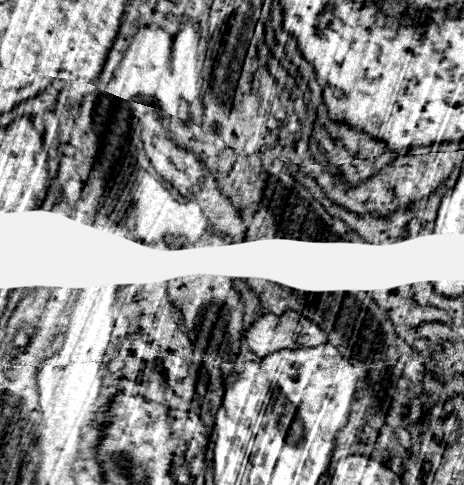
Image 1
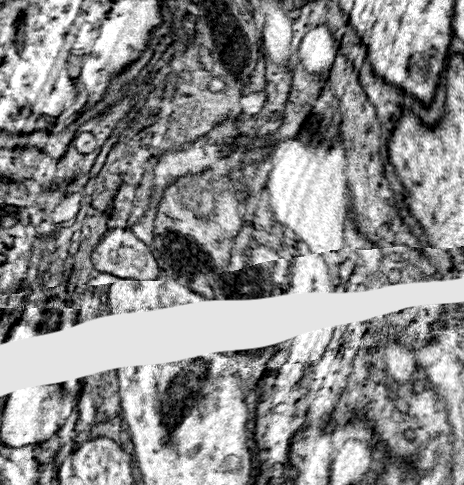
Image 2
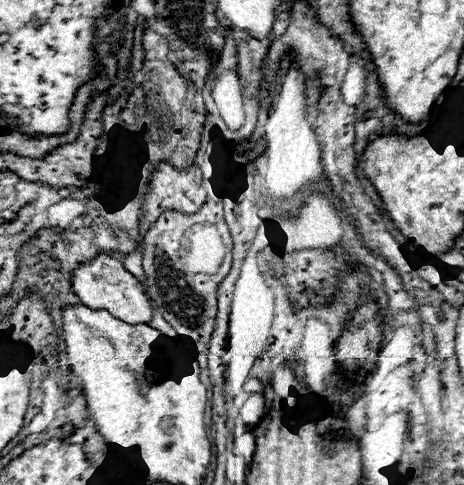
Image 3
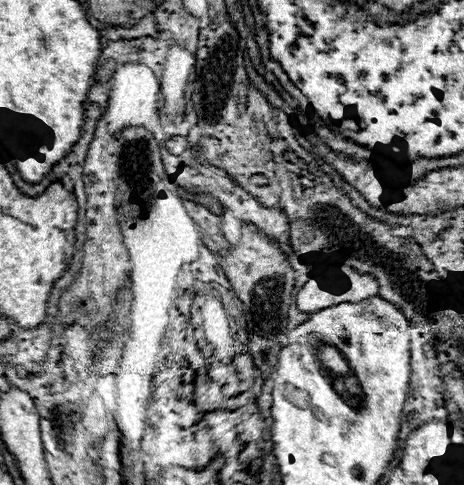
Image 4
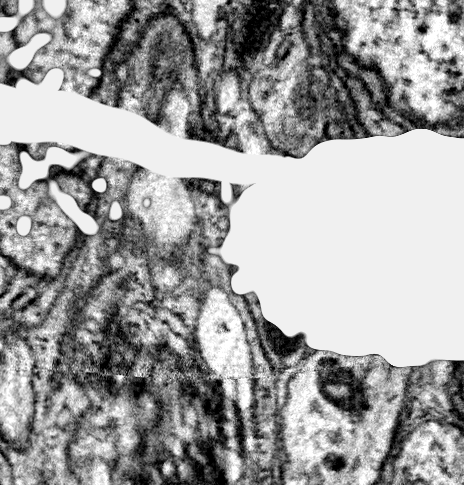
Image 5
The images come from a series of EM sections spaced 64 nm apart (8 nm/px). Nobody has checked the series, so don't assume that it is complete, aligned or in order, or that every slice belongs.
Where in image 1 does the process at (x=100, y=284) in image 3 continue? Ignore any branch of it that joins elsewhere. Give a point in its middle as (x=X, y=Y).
(x=288, y=331)

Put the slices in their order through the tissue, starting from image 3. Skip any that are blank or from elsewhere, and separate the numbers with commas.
3, 5, 2, 4, 1

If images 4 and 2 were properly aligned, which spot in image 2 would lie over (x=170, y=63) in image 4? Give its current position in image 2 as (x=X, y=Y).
(x=286, y=41)

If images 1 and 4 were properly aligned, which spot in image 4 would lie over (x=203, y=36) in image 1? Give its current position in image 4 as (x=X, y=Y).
(x=189, y=75)

